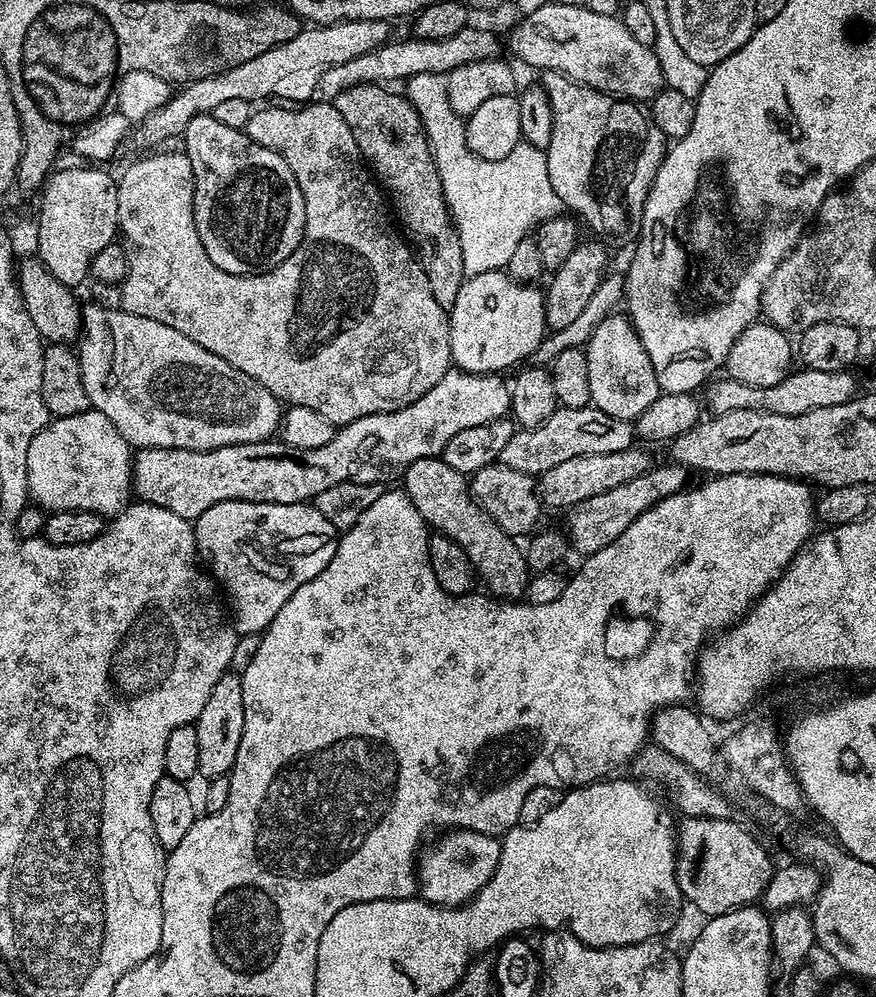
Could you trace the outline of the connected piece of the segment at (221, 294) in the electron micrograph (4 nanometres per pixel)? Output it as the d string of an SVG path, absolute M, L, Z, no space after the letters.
M308 102L308 103L305 103L305 104L304 104L304 105L303 105L303 106L260 106L260 107L257 107L257 108L260 108L260 109L258 109L258 110L257 110L257 112L256 112L256 109L255 109L255 111L253 111L253 112L252 112L252 113L251 113L251 115L249 115L249 118L248 118L248 127L247 127L247 129L246 129L246 131L247 131L247 134L248 134L248 137L249 137L249 138L250 138L250 139L251 139L251 140L253 140L253 141L254 141L254 142L258 142L258 143L259 143L259 144L261 144L261 145L262 145L262 146L266 146L266 147L267 147L267 148L272 148L272 149L273 149L273 150L274 150L274 151L276 151L276 152L277 152L277 153L278 153L278 155L280 155L280 157L281 157L281 158L283 158L283 159L284 159L284 161L285 161L285 162L286 162L286 166L290 166L290 170L291 170L291 171L292 171L292 173L293 173L293 174L294 174L294 178L295 178L295 179L296 179L296 181L297 181L297 182L298 182L298 186L299 186L299 187L300 187L300 189L301 189L301 190L302 190L302 198L303 198L303 199L304 199L304 205L305 205L305 206L306 206L306 222L305 222L305 223L304 223L304 237L303 237L303 238L302 238L302 242L301 242L301 243L300 243L300 245L299 245L299 246L297 246L297 248L296 248L296 249L295 249L295 250L294 250L294 254L290 254L290 258L286 258L286 262L282 262L282 263L281 263L281 264L279 264L279 265L278 265L278 266L274 266L274 270L270 270L270 271L269 271L269 272L259 272L259 273L258 273L258 274L254 274L254 275L253 275L253 276L239 276L239 275L238 275L238 274L226 274L226 270L218 270L218 266L214 266L214 262L210 262L210 254L206 254L206 246L202 246L202 238L198 238L198 230L197 230L197 229L196 229L196 227L195 227L195 226L194 226L194 206L193 206L193 205L192 205L192 199L193 199L193 198L194 198L194 186L195 186L195 185L196 185L196 179L195 179L195 178L194 178L194 170L193 170L193 169L192 169L192 167L191 167L191 166L190 166L190 158L189 158L189 157L188 157L188 156L186 156L186 155L184 155L184 153L183 153L183 151L180 151L180 150L176 150L176 152L160 152L160 151L164 151L164 150L158 150L158 151L155 151L155 152L154 152L154 153L156 153L156 152L158 152L158 153L156 153L156 154L155 154L155 155L154 155L154 156L144 156L144 157L142 157L142 158L141 158L141 160L136 160L136 161L134 161L134 162L133 162L133 164L132 164L132 165L130 165L130 166L129 166L129 168L128 168L128 169L126 169L126 170L125 170L125 172L124 172L124 173L122 173L122 174L121 174L121 173L119 173L119 176L118 176L118 179L117 179L117 182L116 182L116 189L117 189L117 190L118 190L118 222L119 222L119 223L120 223L120 227L119 227L119 229L118 229L118 236L119 236L119 239L120 239L120 240L121 240L121 241L122 241L122 243L123 243L123 245L124 245L124 253L125 253L125 254L126 254L126 262L127 262L127 263L128 263L128 273L127 273L127 274L126 274L126 278L125 278L125 279L124 279L124 283L123 283L123 285L122 285L122 287L121 287L121 290L120 290L120 307L121 307L121 308L123 308L123 309L124 309L124 311L126 311L126 312L129 312L129 313L130 313L130 314L138 314L138 315L139 315L139 316L141 316L141 317L142 317L142 318L154 318L154 322L162 322L162 323L163 323L163 324L165 324L165 325L166 325L166 326L174 326L174 330L178 330L178 334L186 334L186 338L190 338L190 339L191 339L191 340L193 340L193 341L194 341L194 342L198 342L198 346L202 346L202 347L203 347L203 348L205 348L205 349L206 349L206 350L210 350L210 354L218 354L218 358L222 358L222 359L223 359L223 360L225 360L225 361L226 361L226 362L230 362L230 366L234 366L234 367L235 367L235 368L237 368L237 369L238 369L238 370L242 370L242 374L246 374L246 375L247 375L247 376L249 376L249 377L250 377L250 378L254 378L254 382L258 382L258 383L259 383L259 384L261 384L261 385L262 385L262 386L264 386L264 387L265 387L265 388L266 388L266 390L270 390L270 394L274 394L274 395L275 395L275 396L276 396L276 398L277 398L277 400L279 400L279 401L281 401L281 402L287 402L287 400L289 400L289 401L288 401L288 402L287 402L287 403L288 403L288 404L289 404L289 405L292 405L292 406L306 406L306 407L307 407L307 408L309 408L309 409L310 409L310 410L318 410L318 414L322 414L322 418L326 418L326 419L327 419L327 420L328 420L328 421L329 421L329 422L331 422L331 423L332 423L332 424L335 424L335 425L337 425L337 426L343 426L343 425L345 425L345 424L349 424L349 423L350 423L350 422L354 422L354 421L355 421L355 420L357 420L357 419L358 419L358 418L362 418L362 417L363 417L363 416L369 416L369 415L370 415L370 414L382 414L382 413L383 413L383 412L396 412L396 411L397 411L397 410L399 410L399 409L400 409L400 408L405 408L405 407L406 407L406 406L410 406L410 402L414 402L414 401L415 401L415 400L417 400L417 399L418 399L418 398L422 398L422 394L426 394L426 390L430 390L430 389L431 389L431 388L433 388L433 387L434 387L434 386L438 386L438 382L442 382L442 378L443 378L443 377L444 377L444 375L446 375L446 374L447 374L447 372L449 372L449 370L450 370L450 369L451 369L451 368L452 368L452 367L453 367L453 363L452 363L452 351L451 351L451 350L450 350L450 326L449 326L449 325L448 325L448 317L449 317L449 313L448 313L448 312L447 312L447 311L446 311L446 309L445 309L445 308L443 308L443 307L442 307L442 306L438 306L438 302L434 302L434 294L433 294L433 293L432 293L432 291L431 291L431 290L430 290L430 282L429 282L429 281L428 281L428 279L427 279L427 278L426 278L426 274L425 274L425 273L424 273L424 267L423 267L423 266L422 266L422 265L421 265L421 264L420 264L420 262L419 262L419 260L417 260L417 259L416 259L416 253L415 253L415 251L413 251L413 249L412 249L412 248L411 248L411 247L410 247L410 244L409 244L409 241L408 241L408 240L407 240L407 239L405 239L405 237L404 237L404 236L403 236L403 235L401 235L401 233L400 233L400 232L399 232L399 231L398 231L398 228L397 228L397 225L396 225L396 224L395 224L395 223L394 223L394 220L393 220L393 217L392 217L392 216L391 216L391 215L390 215L390 212L389 212L389 209L388 209L388 208L387 208L387 207L386 207L386 200L385 200L385 197L384 197L384 196L383 196L383 195L382 195L382 192L381 192L381 189L380 189L380 188L379 188L379 187L378 187L378 184L377 184L377 181L376 181L376 180L375 180L375 179L373 179L373 177L372 177L372 176L371 176L371 175L370 175L370 172L369 172L369 169L368 169L368 168L367 168L367 167L366 167L366 165L365 165L365 163L364 163L364 161L363 161L363 159L362 159L362 157L361 157L361 154L360 154L360 151L359 151L359 150L358 150L358 146L357 146L357 145L356 145L356 143L355 143L355 142L354 142L354 134L350 134L350 126L346 126L346 122L345 122L345 121L344 121L344 119L343 119L343 118L342 118L342 114L338 114L338 110L337 110L337 109L336 109L336 105L335 105L335 103L332 103L332 102L320 102L320 103L322 103L322 104L316 104L316 103L317 103L317 102Z

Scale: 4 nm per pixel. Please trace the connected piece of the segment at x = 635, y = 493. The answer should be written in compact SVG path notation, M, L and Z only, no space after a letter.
M675 462L667 463L661 468L653 466L646 474L622 486L614 486L614 490L606 490L606 494L594 494L594 498L586 498L586 502L578 502L572 507L567 513L568 532L566 531L571 547L575 551L577 548L578 551L584 552L583 554L602 550L602 546L610 546L610 542L614 542L614 538L618 538L618 534L622 534L622 530L626 530L630 522L634 522L646 510L650 510L650 506L662 502L662 498L670 498L670 494L683 492L689 483L689 469Z

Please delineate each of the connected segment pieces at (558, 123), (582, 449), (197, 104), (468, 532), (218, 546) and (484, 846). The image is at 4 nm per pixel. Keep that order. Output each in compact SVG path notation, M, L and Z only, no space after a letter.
M545 71L543 76L542 87L550 102L554 126L550 146L546 150L550 186L554 186L554 194L558 194L573 217L582 221L585 229L593 228L600 236L626 235L628 227L639 221L650 186L658 174L658 166L664 160L664 133L657 128L651 115L640 109L643 107L639 103L609 96L606 92L587 88L585 84L574 84L558 72Z
M595 406L587 408L562 408L546 418L537 428L520 428L514 438L510 438L506 450L502 450L499 463L510 466L522 474L539 478L546 470L559 466L569 458L589 456L590 454L610 454L618 450L633 447L634 428L629 421L616 420L610 414L598 410Z
M343 20L340 24L301 27L294 38L275 44L266 54L242 62L242 66L227 68L213 76L194 80L183 85L181 92L173 91L164 108L160 108L135 125L133 141L142 146L160 146L166 140L183 137L190 118L207 116L214 106L233 98L249 102L268 102L273 96L276 102L308 102L317 95L319 79L331 67L341 66L352 58L374 51L390 40L390 28L386 20Z
M440 456L418 458L402 473L402 491L422 514L429 529L450 538L466 550L475 575L488 583L487 591L496 598L520 598L525 595L530 569L527 555L515 539L504 533L472 496L469 481L458 470L450 470Z
M227 500L218 502L218 506L210 506L210 510L206 510L194 521L194 527L199 559L203 561L207 571L214 577L215 583L222 589L226 600L228 595L230 620L240 634L263 633L264 629L270 626L270 622L274 622L274 614L278 614L278 610L286 606L290 594L294 594L298 586L306 586L310 578L318 578L318 574L326 570L330 558L334 558L338 539L336 527L324 515L318 514L315 503L312 502L267 504Z
M458 828L448 830L428 853L418 860L418 892L430 904L440 908L459 908L479 894L482 886L490 882L500 857L500 840L474 830Z

